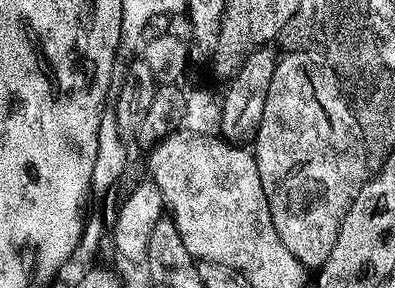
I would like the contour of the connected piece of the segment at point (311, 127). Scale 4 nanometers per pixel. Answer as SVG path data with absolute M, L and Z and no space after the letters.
M284 52L277 59L276 69L270 78L270 86L266 94L266 106L262 110L262 122L256 131L254 155L258 166L258 178L262 178L262 190L266 194L266 202L270 208L270 218L274 222L274 230L278 230L278 238L282 238L282 246L286 246L286 250L290 250L307 269L320 270L330 258L335 243L338 242L339 228L342 226L347 211L350 210L351 204L355 201L359 191L362 190L365 181L369 179L368 160L370 160L370 154L364 149L364 139L362 138L362 130L356 121L356 113L349 107L344 95L340 93L336 81L321 65L304 52Z

